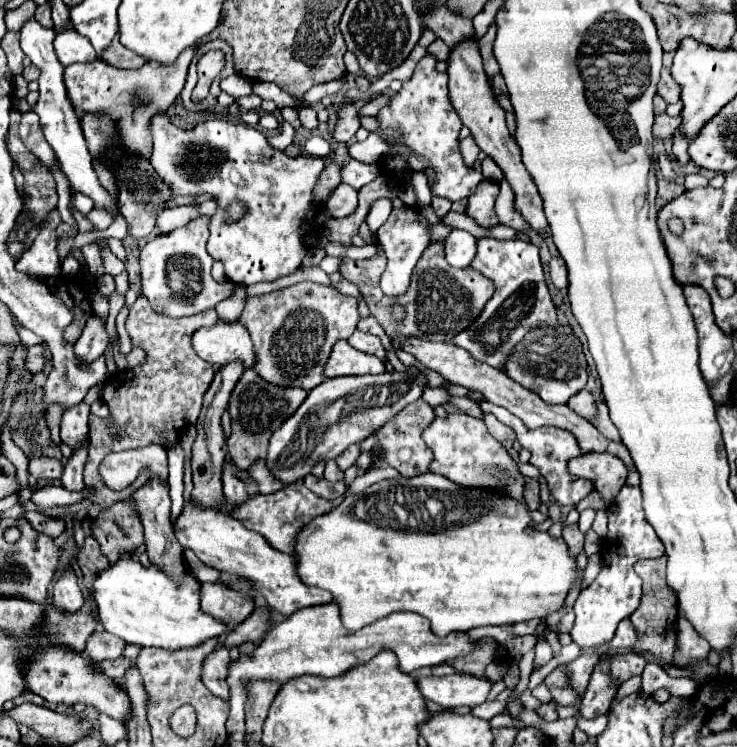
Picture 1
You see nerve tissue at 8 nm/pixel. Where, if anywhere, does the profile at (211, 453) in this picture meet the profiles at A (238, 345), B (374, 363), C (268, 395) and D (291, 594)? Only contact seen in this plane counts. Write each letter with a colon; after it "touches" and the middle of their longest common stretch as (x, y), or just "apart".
A: touches (236, 361)
B: apart
C: touches (234, 387)
D: touches (207, 506)

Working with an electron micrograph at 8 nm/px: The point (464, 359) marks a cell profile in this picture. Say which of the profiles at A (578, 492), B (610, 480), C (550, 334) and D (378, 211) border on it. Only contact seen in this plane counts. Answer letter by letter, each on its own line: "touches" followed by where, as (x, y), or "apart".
A: touches (537, 427)
B: touches (612, 454)
C: touches (531, 390)
D: apart

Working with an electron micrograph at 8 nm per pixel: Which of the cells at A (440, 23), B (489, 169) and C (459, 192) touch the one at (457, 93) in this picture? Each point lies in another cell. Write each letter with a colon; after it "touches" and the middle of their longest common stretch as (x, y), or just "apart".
A: touches (462, 40)
B: touches (497, 165)
C: touches (451, 102)

